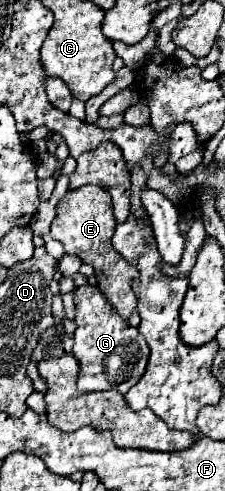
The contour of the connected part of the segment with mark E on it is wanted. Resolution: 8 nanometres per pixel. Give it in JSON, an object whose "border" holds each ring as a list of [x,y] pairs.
{"border":[[[83,186],[77,190],[67,190],[67,194],[59,200],[57,214],[51,222],[51,236],[63,244],[65,254],[79,256],[83,262],[87,262],[95,268],[99,288],[105,292],[111,306],[123,318],[129,318],[137,306],[137,296],[135,296],[131,284],[133,284],[133,280],[139,278],[139,270],[113,250],[111,236],[115,232],[115,226],[117,226],[117,222],[113,216],[109,192],[99,186]]]}

